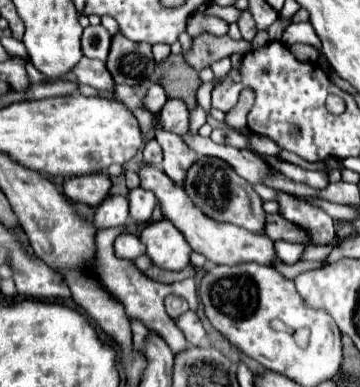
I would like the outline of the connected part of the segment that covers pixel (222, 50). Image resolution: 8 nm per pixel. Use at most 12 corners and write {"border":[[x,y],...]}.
{"border":[[194,38],[186,60],[196,70],[230,54],[244,55],[250,42],[216,38]]}

